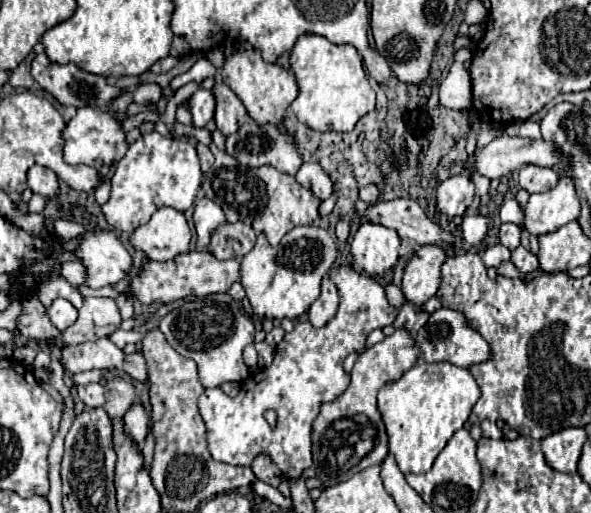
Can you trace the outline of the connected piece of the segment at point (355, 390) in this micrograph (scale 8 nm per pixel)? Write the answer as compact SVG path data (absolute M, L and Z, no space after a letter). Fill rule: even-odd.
M405 328L395 330L391 336L367 348L357 358L351 372L349 388L331 404L321 406L321 412L313 422L313 466L317 470L317 478L321 478L325 486L341 484L351 476L355 476L357 472L373 464L381 464L387 458L389 444L387 444L385 424L377 410L377 390L383 384L397 380L405 370L409 370L419 360L419 356L421 350L413 334ZM359 442L373 444L373 448L361 458L357 456Z

